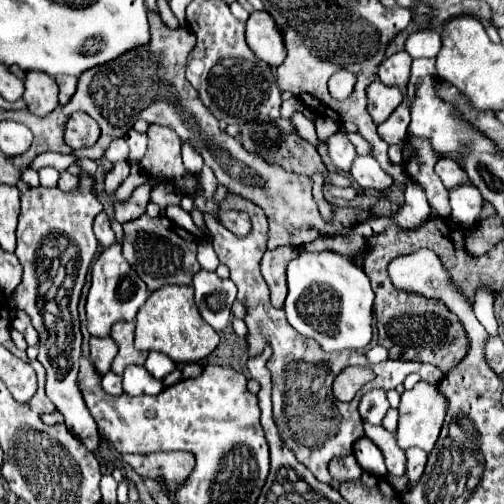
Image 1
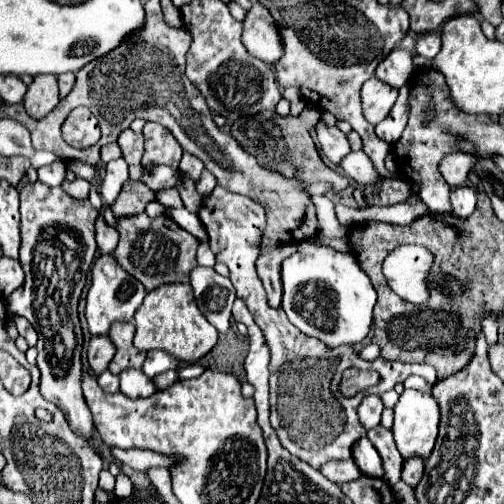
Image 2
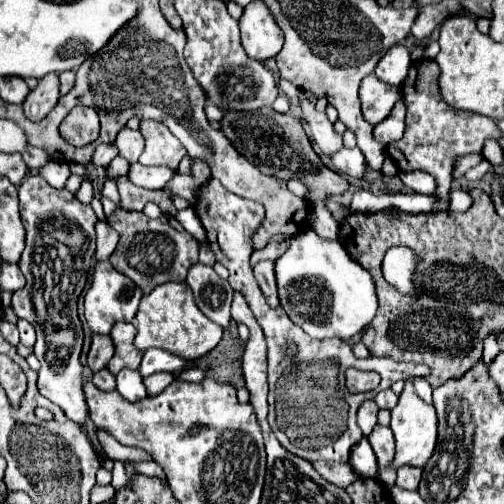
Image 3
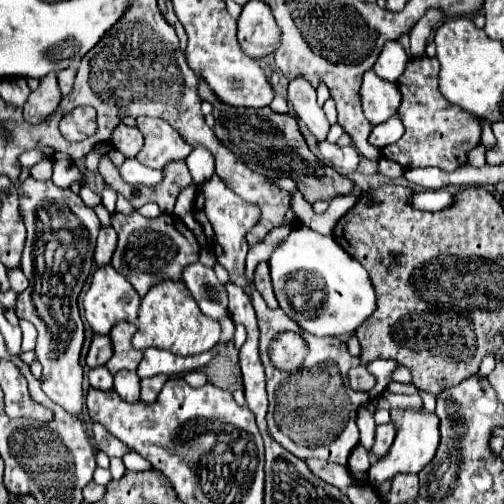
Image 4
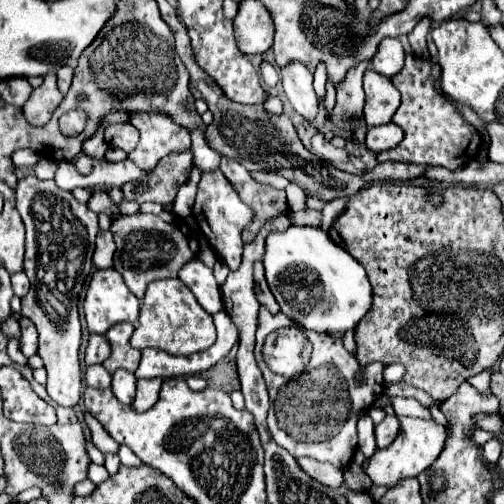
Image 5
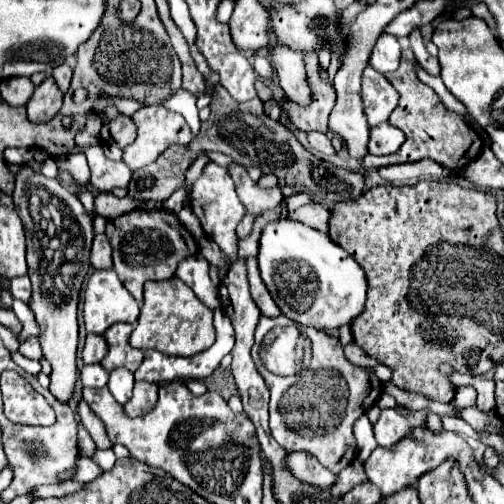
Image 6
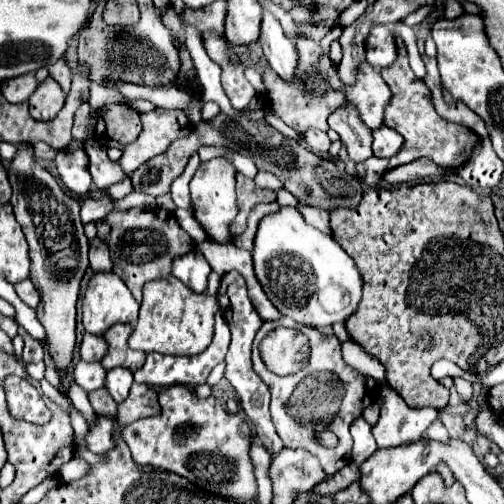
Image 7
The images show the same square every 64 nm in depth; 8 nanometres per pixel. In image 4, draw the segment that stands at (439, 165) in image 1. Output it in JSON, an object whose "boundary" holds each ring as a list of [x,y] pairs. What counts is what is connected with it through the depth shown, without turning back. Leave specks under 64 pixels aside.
{"boundary":[[[482,144],[478,145],[476,148],[472,149],[467,154],[467,165],[474,167],[482,167],[486,163],[486,148]]]}

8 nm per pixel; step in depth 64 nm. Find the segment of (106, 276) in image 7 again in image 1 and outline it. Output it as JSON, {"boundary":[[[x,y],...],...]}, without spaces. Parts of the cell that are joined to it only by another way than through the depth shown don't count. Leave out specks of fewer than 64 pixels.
{"boundary":[[[112,220],[112,230],[116,232],[116,242],[104,248],[92,264],[92,286],[88,290],[88,300],[86,300],[86,318],[88,318],[86,326],[92,336],[108,336],[114,322],[134,320],[136,312],[148,298],[148,288],[144,280],[136,276],[132,266],[122,256],[122,240],[124,240],[122,224]]]}

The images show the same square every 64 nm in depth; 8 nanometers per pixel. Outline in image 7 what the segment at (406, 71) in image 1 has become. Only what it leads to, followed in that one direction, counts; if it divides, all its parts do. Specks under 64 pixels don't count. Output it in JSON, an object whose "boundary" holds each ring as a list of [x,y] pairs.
{"boundary":[[[380,24],[370,28],[370,36],[366,40],[366,60],[374,68],[388,68],[394,64],[398,56],[396,38],[390,26]]]}

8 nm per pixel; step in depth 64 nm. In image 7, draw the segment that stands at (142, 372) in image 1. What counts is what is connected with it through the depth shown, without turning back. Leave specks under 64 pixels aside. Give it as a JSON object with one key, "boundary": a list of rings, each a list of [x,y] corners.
{"boundary":[[[112,368],[108,372],[108,378],[106,378],[106,388],[110,392],[110,396],[120,404],[128,398],[128,392],[130,392],[130,386],[132,386],[132,372],[124,370],[124,368]]]}

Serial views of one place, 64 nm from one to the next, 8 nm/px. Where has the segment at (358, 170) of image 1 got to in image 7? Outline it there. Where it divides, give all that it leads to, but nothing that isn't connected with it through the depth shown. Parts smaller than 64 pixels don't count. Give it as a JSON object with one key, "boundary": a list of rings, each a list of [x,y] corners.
{"boundary":[[[312,128],[308,132],[304,132],[304,140],[308,144],[308,148],[316,154],[326,154],[328,148],[330,148],[330,138],[326,132],[318,130],[318,128]]]}

